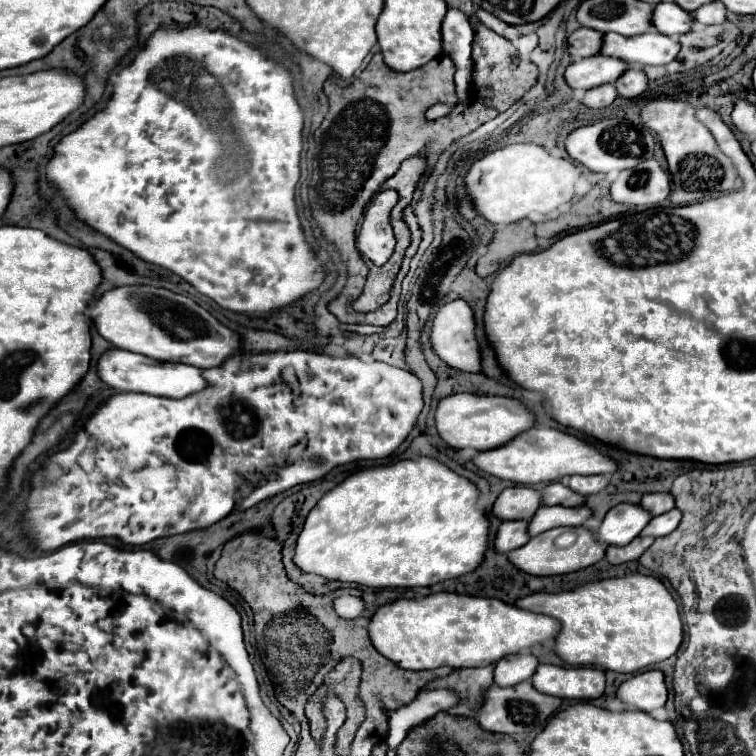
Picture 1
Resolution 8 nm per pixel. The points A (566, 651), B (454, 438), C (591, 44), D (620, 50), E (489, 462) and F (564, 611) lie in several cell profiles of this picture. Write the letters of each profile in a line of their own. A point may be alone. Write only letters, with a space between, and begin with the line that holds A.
A F
B
C
D
E

